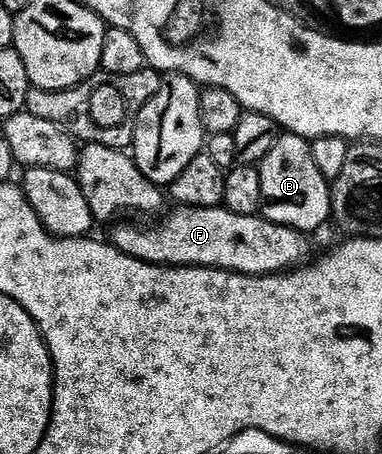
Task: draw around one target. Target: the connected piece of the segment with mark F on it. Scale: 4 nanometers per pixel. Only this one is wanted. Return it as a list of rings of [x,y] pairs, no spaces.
[[[225,205],[174,208],[159,226],[154,227],[133,226],[130,222],[133,221],[126,220],[118,224],[123,226],[113,227],[112,245],[121,254],[150,262],[153,266],[210,266],[214,270],[265,276],[287,273],[301,267],[311,257],[310,242],[306,239],[309,237],[303,231],[277,226],[258,214],[240,216]]]

